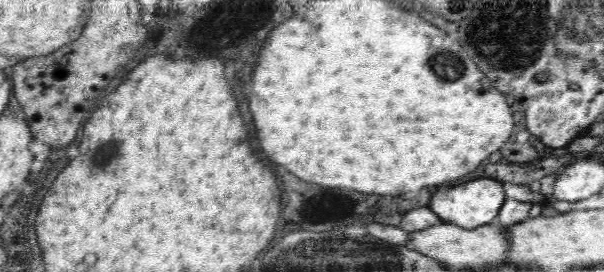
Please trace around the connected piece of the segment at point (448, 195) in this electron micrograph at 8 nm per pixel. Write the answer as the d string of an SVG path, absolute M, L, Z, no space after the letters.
M480 178L480 180L474 180L474 182L466 182L464 188L454 186L454 188L448 188L444 192L432 194L428 208L448 223L457 224L462 228L476 228L476 226L496 221L505 197L503 183L500 184L500 182L490 180L490 178Z

